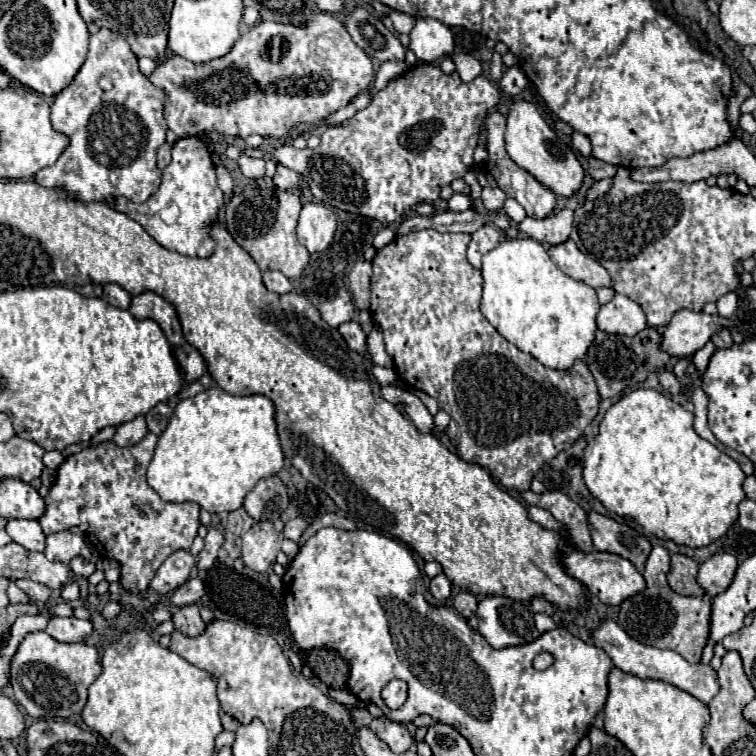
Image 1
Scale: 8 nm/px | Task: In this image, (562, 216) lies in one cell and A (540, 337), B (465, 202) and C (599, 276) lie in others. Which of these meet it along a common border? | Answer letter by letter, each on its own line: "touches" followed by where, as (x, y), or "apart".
A: touches (535, 239)
B: apart
C: touches (561, 243)

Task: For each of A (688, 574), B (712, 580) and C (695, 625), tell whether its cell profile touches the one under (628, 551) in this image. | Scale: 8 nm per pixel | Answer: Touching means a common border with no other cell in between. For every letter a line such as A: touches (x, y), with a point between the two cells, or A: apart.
A: apart
B: apart
C: touches (647, 559)

